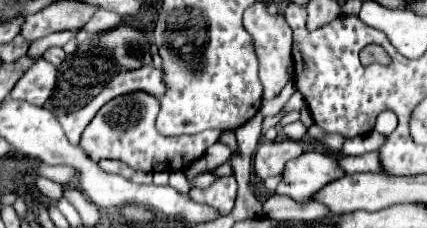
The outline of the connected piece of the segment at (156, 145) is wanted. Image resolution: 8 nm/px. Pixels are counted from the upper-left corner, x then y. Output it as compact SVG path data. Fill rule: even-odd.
M134 91L120 95L112 101L108 101L98 115L92 119L92 123L82 133L80 147L86 149L86 153L94 159L112 157L118 161L124 161L136 171L184 171L188 169L198 157L206 153L210 145L214 145L220 137L218 131L204 131L198 135L180 135L180 137L164 137L156 131L156 115L160 113L160 99L146 93L146 91ZM176 147L178 147L178 159L176 159Z

